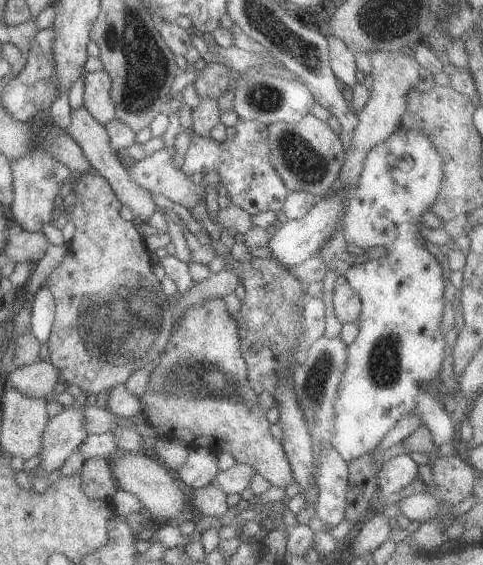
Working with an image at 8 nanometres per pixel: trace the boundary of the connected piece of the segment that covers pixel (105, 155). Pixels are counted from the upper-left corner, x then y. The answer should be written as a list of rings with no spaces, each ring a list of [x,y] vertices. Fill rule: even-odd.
[[[80,107],[76,109],[70,109],[70,125],[64,131],[74,140],[74,143],[80,148],[82,155],[89,163],[91,171],[101,175],[110,185],[111,190],[114,192],[116,199],[120,205],[128,207],[132,212],[133,217],[138,217],[140,221],[145,222],[154,213],[156,209],[160,209],[162,203],[160,203],[149,191],[146,191],[143,187],[135,184],[127,174],[127,167],[125,167],[109,146],[109,137],[107,136],[107,130],[101,123],[98,123],[87,111],[86,108]]]

